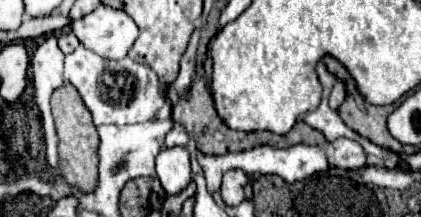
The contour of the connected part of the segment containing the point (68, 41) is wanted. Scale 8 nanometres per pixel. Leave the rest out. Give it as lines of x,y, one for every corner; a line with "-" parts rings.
66,32
66,34
62,34
60,38
58,38
58,46
60,46
60,50
64,52
64,54
70,54
70,52
74,52
76,48
78,48
78,38
72,34
72,32

